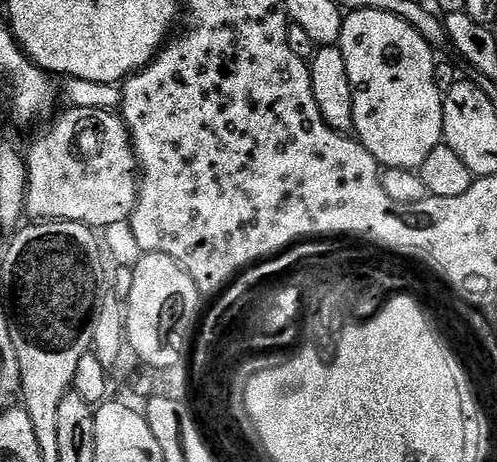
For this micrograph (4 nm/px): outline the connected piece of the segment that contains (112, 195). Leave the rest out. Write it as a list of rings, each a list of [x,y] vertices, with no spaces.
[[[66,108],[27,150],[28,217],[50,222],[78,222],[104,228],[129,221],[137,203],[139,167],[129,129],[120,113],[99,108]]]

